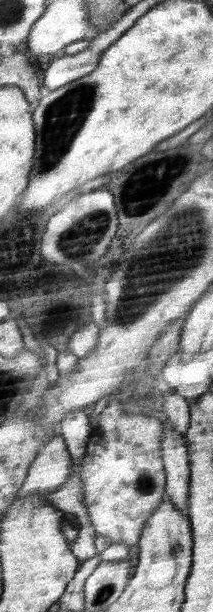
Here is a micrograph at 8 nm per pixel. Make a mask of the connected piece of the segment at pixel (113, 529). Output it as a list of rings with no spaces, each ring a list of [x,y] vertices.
[[[116,398],[104,409],[101,425],[94,430],[83,466],[87,507],[99,535],[107,536],[115,543],[126,543],[128,546],[140,544],[148,520],[167,502],[168,472],[163,454],[165,440],[166,426],[156,417],[127,413],[123,404]]]

